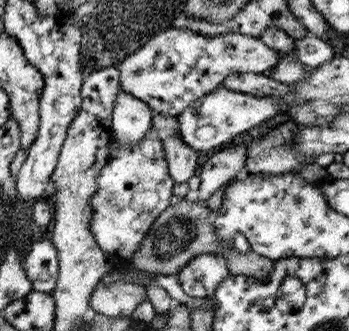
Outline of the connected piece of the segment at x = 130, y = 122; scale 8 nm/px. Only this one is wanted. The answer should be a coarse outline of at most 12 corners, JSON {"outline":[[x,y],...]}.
{"outline":[[122,90],[115,101],[113,131],[127,146],[152,129],[147,103]]}

